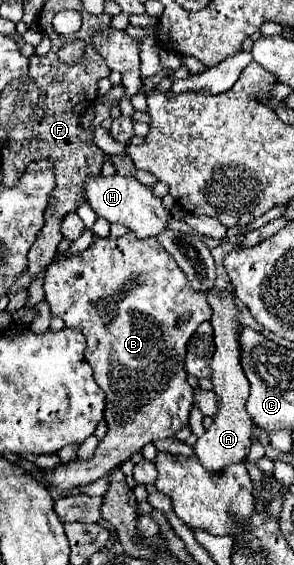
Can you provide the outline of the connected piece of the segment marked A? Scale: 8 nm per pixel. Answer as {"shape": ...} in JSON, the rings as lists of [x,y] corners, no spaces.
{"shape":[[[208,292],[208,302],[214,310],[210,324],[214,328],[214,342],[216,342],[216,352],[210,360],[210,370],[212,370],[212,384],[214,384],[214,394],[218,400],[218,412],[214,416],[212,426],[204,432],[204,436],[194,444],[194,454],[202,462],[202,466],[208,472],[220,472],[232,462],[240,462],[244,456],[250,452],[250,428],[252,428],[252,418],[246,412],[246,398],[248,398],[248,380],[244,376],[244,370],[240,366],[240,344],[238,344],[238,332],[240,324],[236,320],[238,308],[234,306],[232,298],[224,292]]]}

